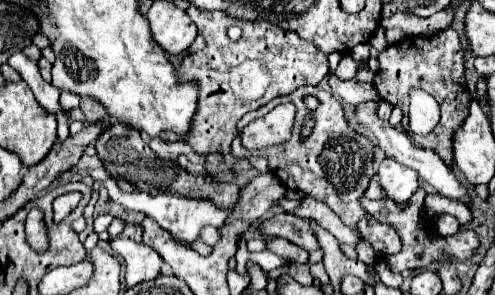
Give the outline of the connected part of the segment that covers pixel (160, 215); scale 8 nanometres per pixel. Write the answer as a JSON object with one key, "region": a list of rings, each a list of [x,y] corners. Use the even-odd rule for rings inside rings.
{"region":[[[90,168],[88,170],[92,180],[98,182],[98,184],[104,184],[106,190],[108,190],[108,196],[114,204],[120,204],[124,206],[126,210],[136,210],[136,212],[142,212],[146,216],[150,216],[152,220],[156,220],[162,228],[166,228],[176,240],[180,242],[192,242],[198,238],[200,234],[200,228],[202,226],[214,226],[214,228],[220,228],[224,224],[224,220],[228,218],[230,210],[222,210],[218,208],[212,200],[204,200],[204,198],[180,198],[180,196],[174,196],[174,194],[160,194],[160,196],[148,196],[146,192],[122,192],[116,184],[116,178],[110,176],[104,168]]]}

